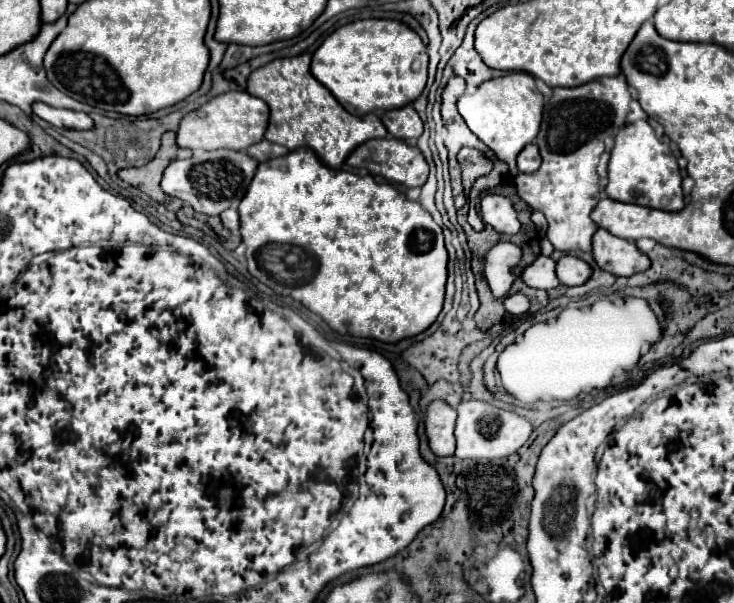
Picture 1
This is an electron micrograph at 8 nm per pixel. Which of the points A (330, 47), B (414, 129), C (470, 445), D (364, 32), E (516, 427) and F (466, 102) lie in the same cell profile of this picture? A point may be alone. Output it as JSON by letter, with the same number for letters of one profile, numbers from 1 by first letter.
{"A":1,"B":2,"C":3,"D":1,"E":3,"F":4}

